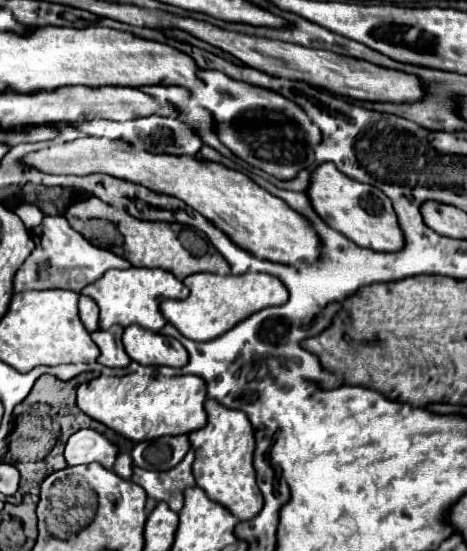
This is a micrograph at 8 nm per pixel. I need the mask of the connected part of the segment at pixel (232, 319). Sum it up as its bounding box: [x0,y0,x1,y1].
[161,273,289,341]

